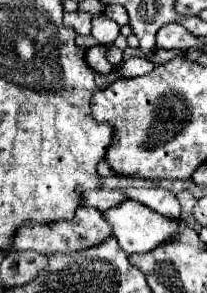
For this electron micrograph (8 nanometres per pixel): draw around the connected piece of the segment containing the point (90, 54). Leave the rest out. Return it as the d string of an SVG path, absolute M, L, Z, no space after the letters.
M97 44L97 46L93 46L93 48L87 50L87 64L89 64L95 72L101 72L101 74L111 72L111 68L113 68L113 66L109 64L109 60L107 60L107 48L101 46L101 44Z

